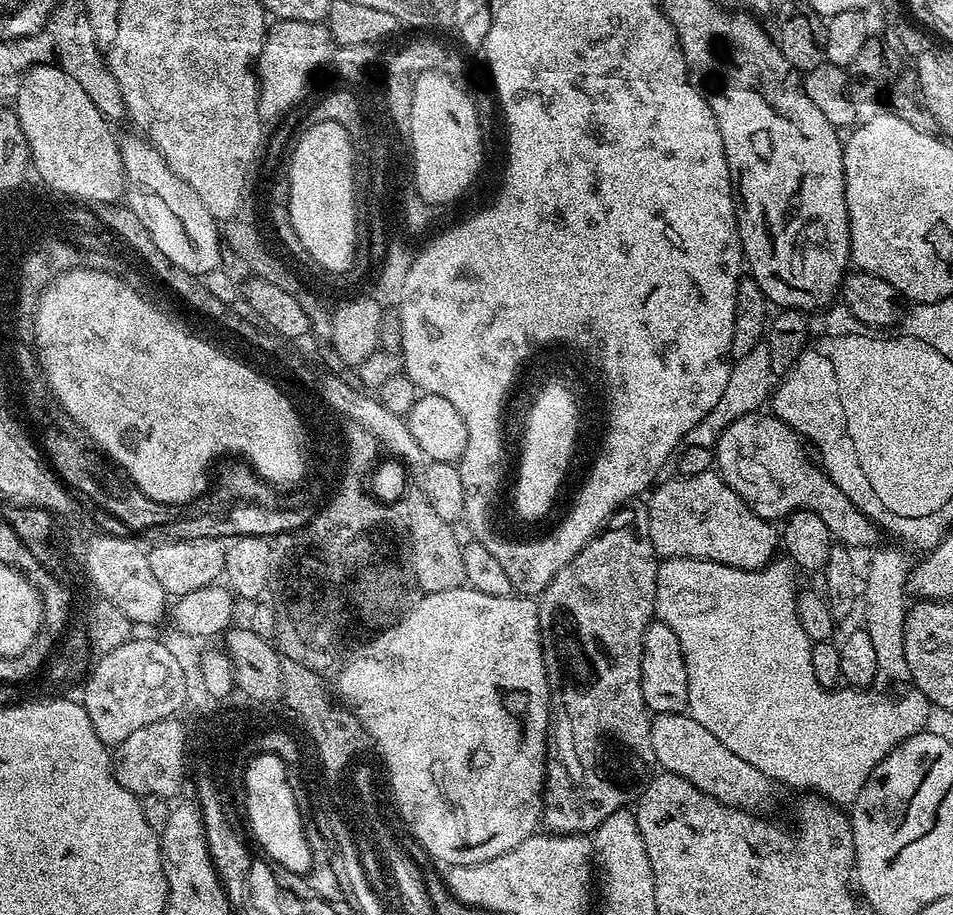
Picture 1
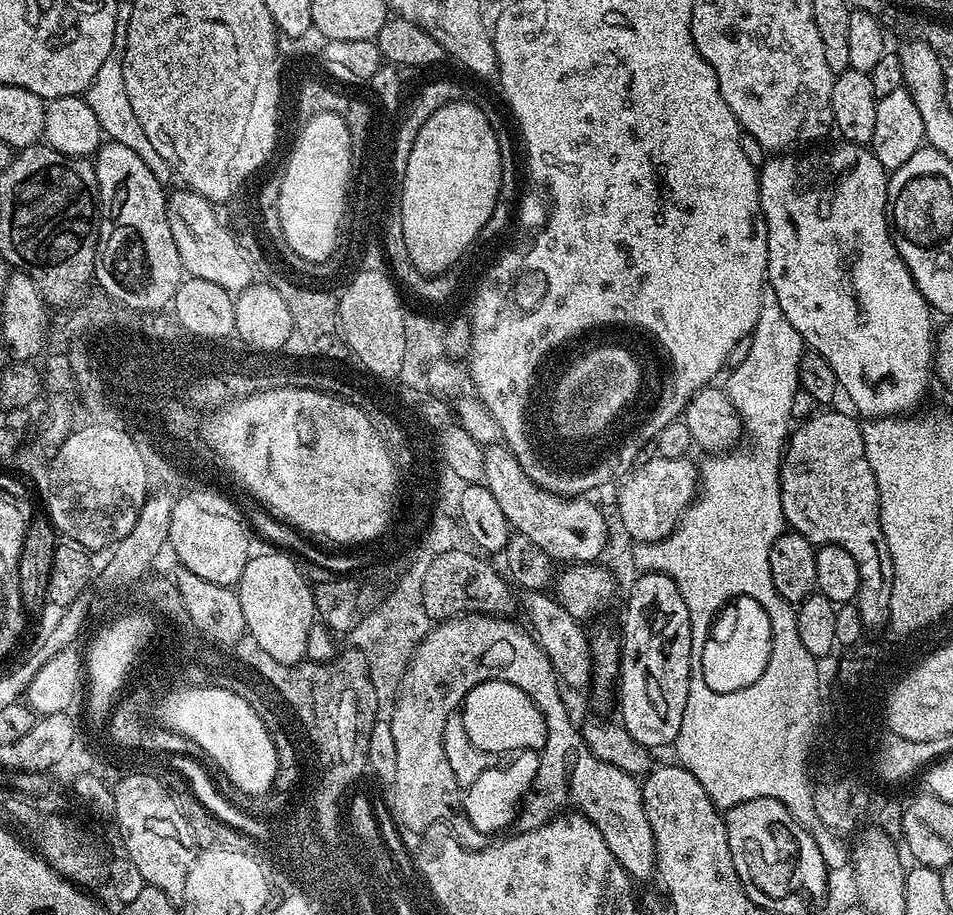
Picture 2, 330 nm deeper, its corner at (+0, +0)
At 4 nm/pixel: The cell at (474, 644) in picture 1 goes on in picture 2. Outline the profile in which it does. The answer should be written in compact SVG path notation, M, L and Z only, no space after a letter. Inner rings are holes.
M498 616L484 619L467 619L459 622L446 622L440 627L439 632L420 648L416 656L412 672L408 673L407 683L404 683L403 699L400 699L399 708L390 708L390 723L394 734L394 746L398 749L398 770L396 779L391 781L392 796L390 804L394 809L394 816L403 827L408 827L413 833L420 834L420 800L428 796L428 804L440 804L440 776L448 776L448 768L453 765L450 756L444 753L444 727L448 724L448 715L461 707L464 696L474 689L476 684L487 680L501 680L513 683L520 687L533 702L538 710L545 716L548 741L543 751L552 755L552 780L546 774L539 777L538 783L528 792L526 803L519 809L518 824L521 829L537 828L551 820L553 816L565 810L581 812L587 820L594 822L606 838L606 846L610 846L610 854L632 877L633 881L640 882L648 875L656 872L656 847L654 834L650 830L650 822L646 818L644 809L644 790L637 777L624 772L618 766L610 766L610 762L602 762L594 758L594 754L586 746L580 734L577 721L572 721L568 713L568 704L564 701L562 685L556 675L554 666L540 649L536 637L523 623L515 624L515 619ZM420 784L428 784L424 792L420 792ZM404 824L405 826L404 826Z

